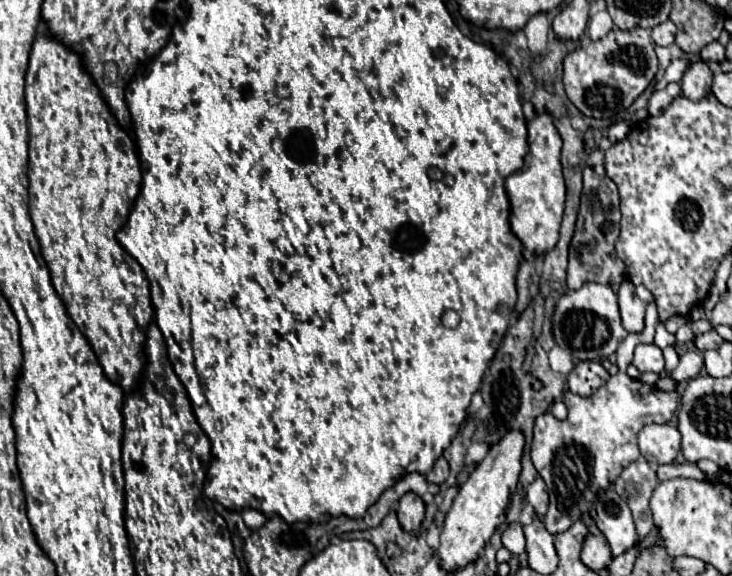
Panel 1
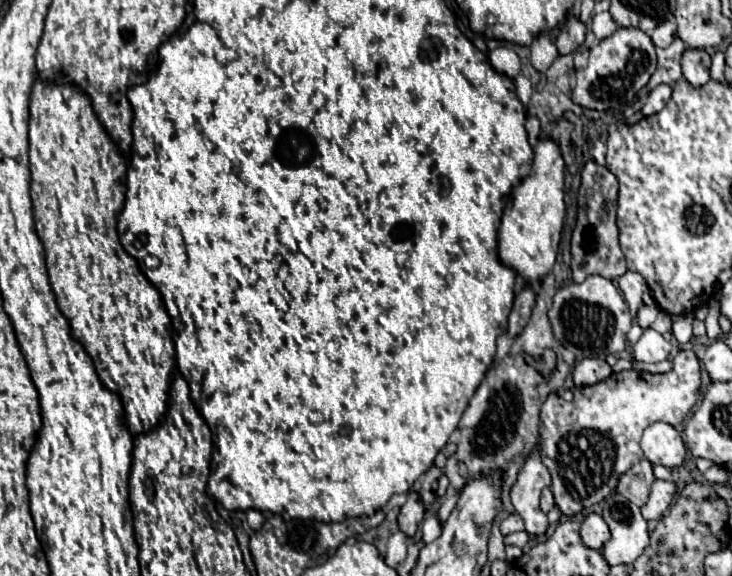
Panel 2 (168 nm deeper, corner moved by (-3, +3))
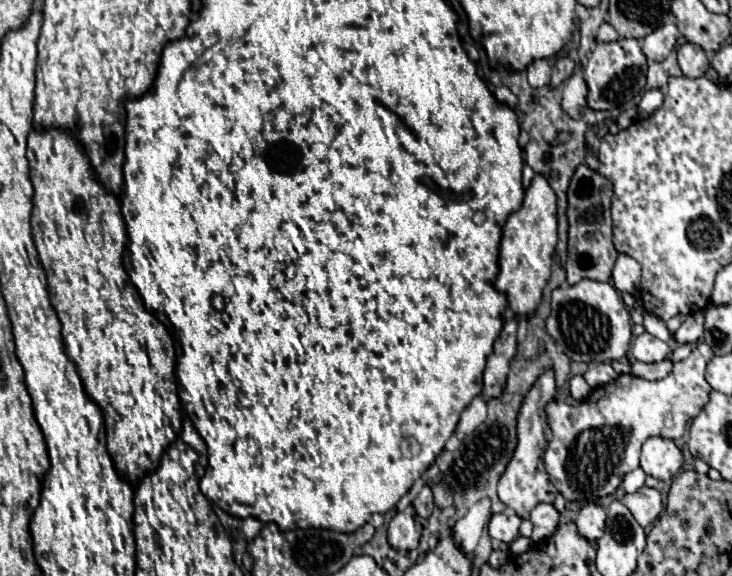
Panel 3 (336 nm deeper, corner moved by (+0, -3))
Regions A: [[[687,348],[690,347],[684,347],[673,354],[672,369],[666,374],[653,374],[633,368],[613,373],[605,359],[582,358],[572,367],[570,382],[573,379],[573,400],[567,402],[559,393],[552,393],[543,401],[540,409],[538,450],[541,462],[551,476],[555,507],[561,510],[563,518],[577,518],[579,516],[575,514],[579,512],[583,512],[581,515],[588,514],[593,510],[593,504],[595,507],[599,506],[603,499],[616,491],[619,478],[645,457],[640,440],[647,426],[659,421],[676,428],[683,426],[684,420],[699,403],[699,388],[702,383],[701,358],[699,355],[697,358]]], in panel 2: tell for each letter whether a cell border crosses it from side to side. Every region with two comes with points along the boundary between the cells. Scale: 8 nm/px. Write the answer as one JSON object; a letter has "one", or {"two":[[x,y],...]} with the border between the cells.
{"A":{"two":[[612,372],[601,381],[589,385],[572,386]]}}

